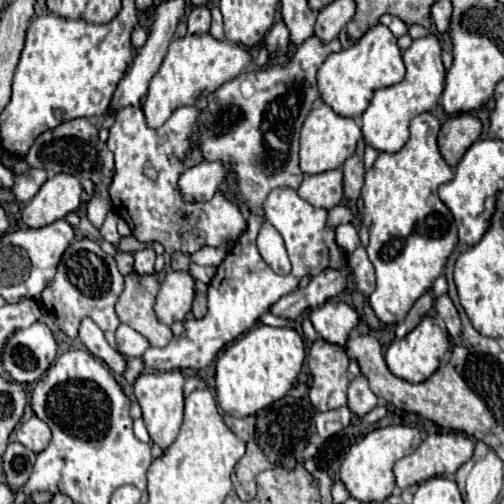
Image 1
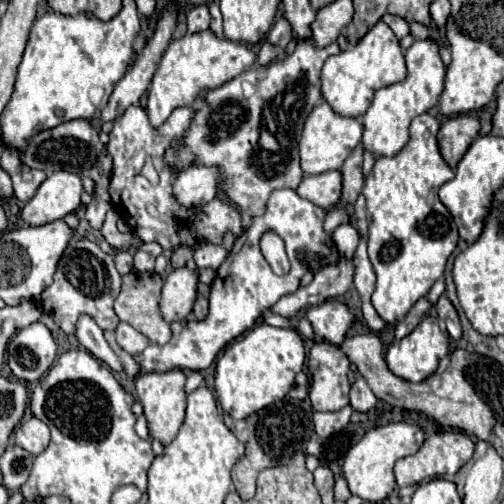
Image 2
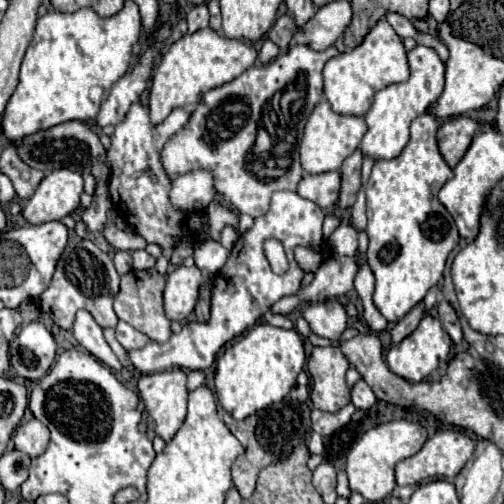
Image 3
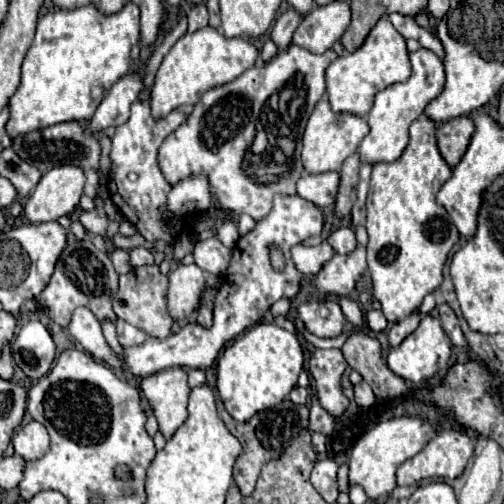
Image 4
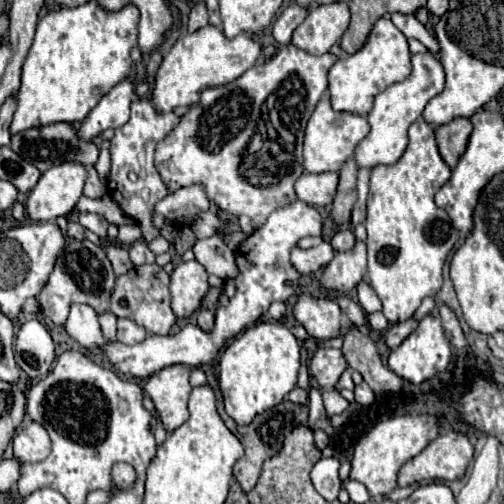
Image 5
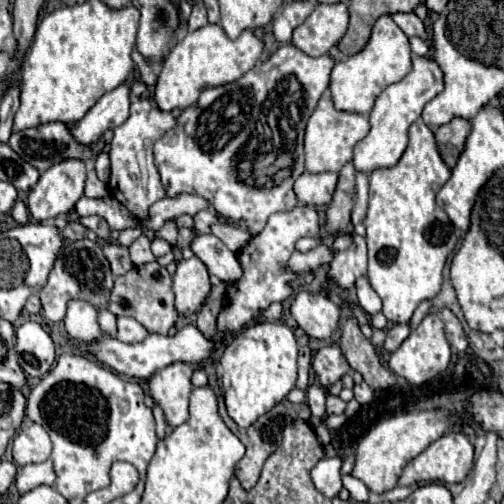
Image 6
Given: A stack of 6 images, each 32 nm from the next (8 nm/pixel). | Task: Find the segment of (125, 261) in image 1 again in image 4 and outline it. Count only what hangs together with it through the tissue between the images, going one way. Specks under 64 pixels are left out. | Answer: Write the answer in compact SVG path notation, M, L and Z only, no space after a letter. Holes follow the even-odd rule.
M114 248L114 250L110 252L110 258L112 258L114 268L116 268L116 272L118 272L118 274L128 274L128 272L132 270L128 250L118 250L118 248Z

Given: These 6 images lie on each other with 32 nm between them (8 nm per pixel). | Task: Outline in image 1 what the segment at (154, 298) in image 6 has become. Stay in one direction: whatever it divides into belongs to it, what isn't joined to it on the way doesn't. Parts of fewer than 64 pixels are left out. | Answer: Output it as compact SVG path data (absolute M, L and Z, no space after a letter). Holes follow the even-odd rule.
M136 272L128 274L124 292L116 304L116 312L120 322L132 326L136 332L148 338L150 346L164 348L172 340L172 332L168 326L160 324L152 312L158 288L160 284L154 276L140 276Z

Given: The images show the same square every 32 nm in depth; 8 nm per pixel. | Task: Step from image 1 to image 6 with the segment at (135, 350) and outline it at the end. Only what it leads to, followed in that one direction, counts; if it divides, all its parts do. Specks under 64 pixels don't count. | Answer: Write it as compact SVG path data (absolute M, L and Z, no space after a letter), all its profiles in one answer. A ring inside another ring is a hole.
M118 318L118 336L116 338L126 344L142 342L144 340L144 326L132 318Z

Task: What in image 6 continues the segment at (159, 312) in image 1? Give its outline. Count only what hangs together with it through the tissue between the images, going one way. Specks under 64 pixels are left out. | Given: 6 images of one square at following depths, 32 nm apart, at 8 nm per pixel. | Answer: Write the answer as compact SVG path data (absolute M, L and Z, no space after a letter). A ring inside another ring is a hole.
M196 256L178 262L172 276L172 292L176 296L174 306L180 316L190 316L202 306L210 292L210 280L208 270Z

